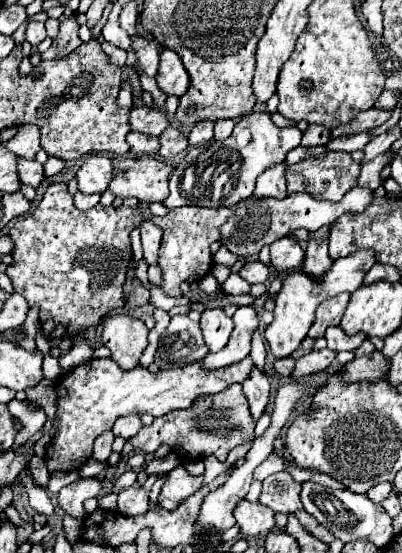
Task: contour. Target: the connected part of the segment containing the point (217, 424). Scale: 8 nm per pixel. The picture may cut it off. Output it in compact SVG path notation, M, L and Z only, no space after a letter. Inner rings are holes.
M239 383L227 387L227 391L215 395L203 395L195 401L193 407L183 411L171 411L163 417L157 417L151 425L141 427L135 437L129 439L133 449L143 453L155 453L155 449L167 443L171 449L179 453L183 461L199 459L205 455L215 455L219 461L225 461L229 451L249 439L253 439L255 421L251 419L251 411L247 407L247 399Z

